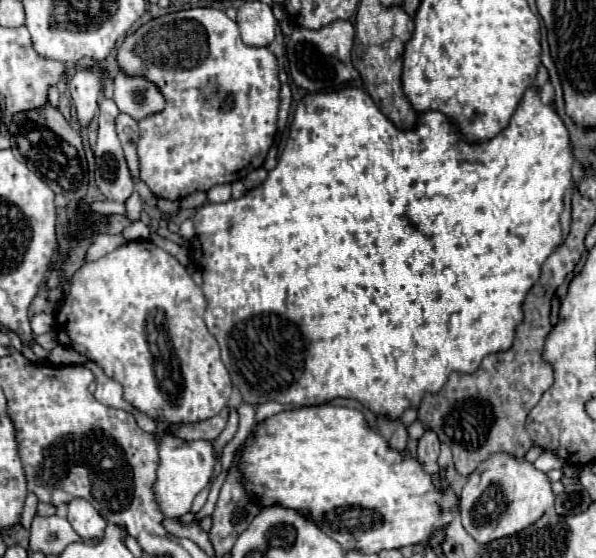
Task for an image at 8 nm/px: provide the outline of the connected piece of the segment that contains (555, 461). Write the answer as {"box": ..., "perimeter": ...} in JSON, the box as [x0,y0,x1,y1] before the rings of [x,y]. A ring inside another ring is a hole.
{"box":[534,451,564,471],"perimeter":[[[546,451],[544,455],[540,455],[536,461],[534,461],[534,467],[536,469],[540,469],[540,471],[550,471],[550,469],[560,469],[564,465],[564,461],[558,457],[558,455],[554,455],[552,451]]]}

